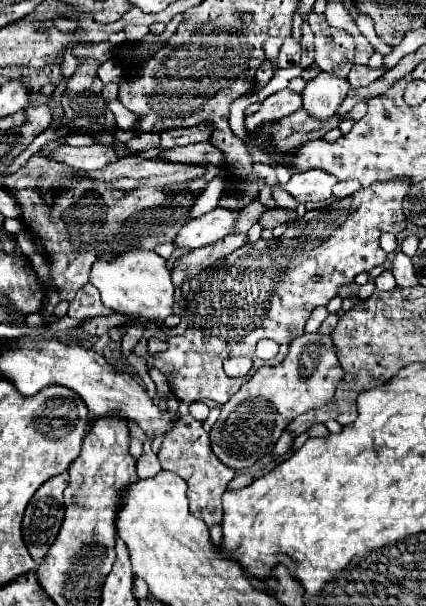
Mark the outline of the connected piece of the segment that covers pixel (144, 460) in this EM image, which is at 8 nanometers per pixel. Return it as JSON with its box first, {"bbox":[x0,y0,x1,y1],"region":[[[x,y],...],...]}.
{"bbox":[136,438,161,478],"region":[[[149,438],[143,442],[143,454],[136,461],[136,469],[137,475],[141,476],[141,478],[153,477],[161,470],[158,456],[151,450],[151,440]]]}

